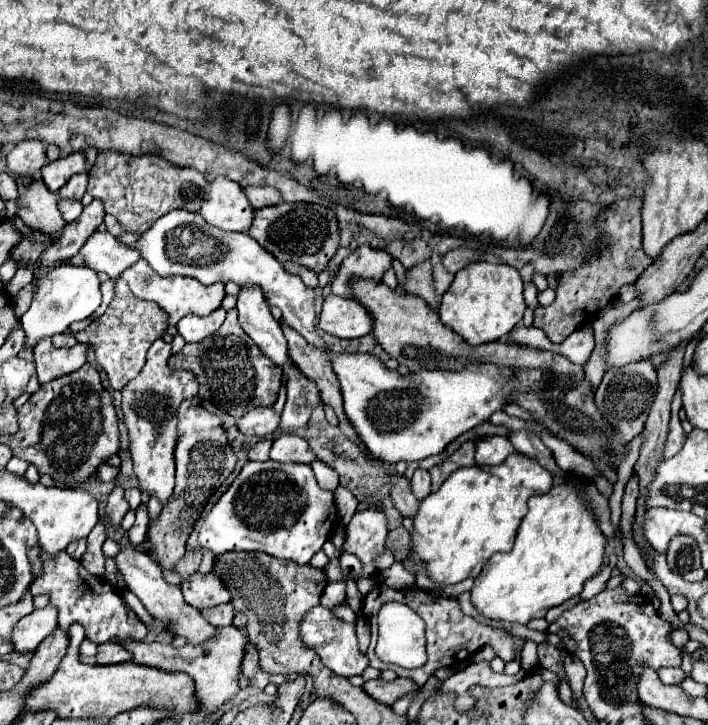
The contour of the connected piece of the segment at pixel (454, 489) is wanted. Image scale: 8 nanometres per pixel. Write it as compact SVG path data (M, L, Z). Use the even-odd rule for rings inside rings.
M518 453L496 467L460 467L436 493L420 501L410 533L414 555L402 561L404 569L416 573L418 559L418 563L426 565L428 577L438 585L454 585L468 577L478 577L494 553L512 549L518 525L528 511L526 501L532 495L548 493L550 487L552 475Z

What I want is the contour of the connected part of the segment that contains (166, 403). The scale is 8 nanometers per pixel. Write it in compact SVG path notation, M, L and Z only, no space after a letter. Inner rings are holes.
M164 339L154 341L154 345L148 351L148 359L146 365L142 367L142 371L122 389L122 411L124 411L124 423L128 427L130 433L130 453L132 453L132 461L134 461L134 473L138 477L138 485L144 493L148 493L150 497L156 497L162 507L166 507L172 489L174 489L174 443L176 443L176 411L178 405L184 399L196 397L198 393L198 381L194 379L194 375L190 371L170 371L168 367L168 359L170 359L170 343L166 343Z

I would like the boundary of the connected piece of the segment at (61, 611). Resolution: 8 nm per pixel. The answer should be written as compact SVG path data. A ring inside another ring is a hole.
M62 551L62 555L54 559L54 563L46 563L46 555L42 555L42 561L44 561L44 575L30 585L30 593L34 597L48 593L50 605L58 609L58 627L68 631L72 623L80 623L86 631L86 639L94 643L104 643L114 637L132 641L142 641L146 637L147 627L126 605L122 593L106 579L90 575L82 567L82 563L72 559L66 551Z

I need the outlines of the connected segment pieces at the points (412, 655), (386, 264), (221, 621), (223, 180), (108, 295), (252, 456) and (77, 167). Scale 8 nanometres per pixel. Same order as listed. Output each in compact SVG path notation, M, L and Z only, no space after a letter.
M386 603L386 607L382 607L382 611L378 613L378 627L380 627L380 635L376 643L376 655L380 661L404 669L422 667L422 663L426 663L424 623L418 615L414 615L414 611L410 611L410 607L402 603Z
M368 243L360 245L354 253L350 253L344 259L344 263L340 267L340 275L332 283L332 293L340 295L340 297L352 297L352 291L348 285L350 279L364 277L364 279L380 281L384 271L390 267L392 267L392 257L386 251L374 249Z
M226 603L226 605L212 607L212 609L202 609L202 615L206 617L206 621L210 625L214 625L214 627L226 627L234 619L234 607L230 603Z
M216 177L208 183L204 203L198 211L208 225L222 231L248 231L254 219L242 187L228 177Z
M109 279L101 283L100 290L102 292L102 303L100 307L91 315L90 318L96 319L104 314L103 312L107 309L114 297L114 285L115 283L113 279Z
M268 439L258 441L256 445L250 447L250 451L248 451L248 459L250 459L250 461L268 461L270 445L272 445L272 441L268 441Z
M70 153L66 157L60 157L48 165L42 167L42 179L46 183L46 187L56 193L74 173L78 171L88 171L88 165L86 165L86 159L84 159L84 153Z

